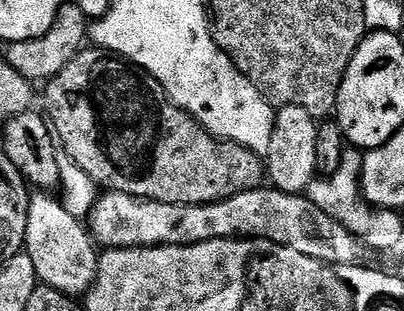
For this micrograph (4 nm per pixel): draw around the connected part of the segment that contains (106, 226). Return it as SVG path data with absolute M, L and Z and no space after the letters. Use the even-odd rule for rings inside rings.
M274 186L255 188L211 204L177 204L141 198L114 190L96 205L89 218L89 231L104 249L158 248L195 245L205 241L238 238L275 240L332 266L362 263L367 246L339 220L317 206L308 195L281 191Z

